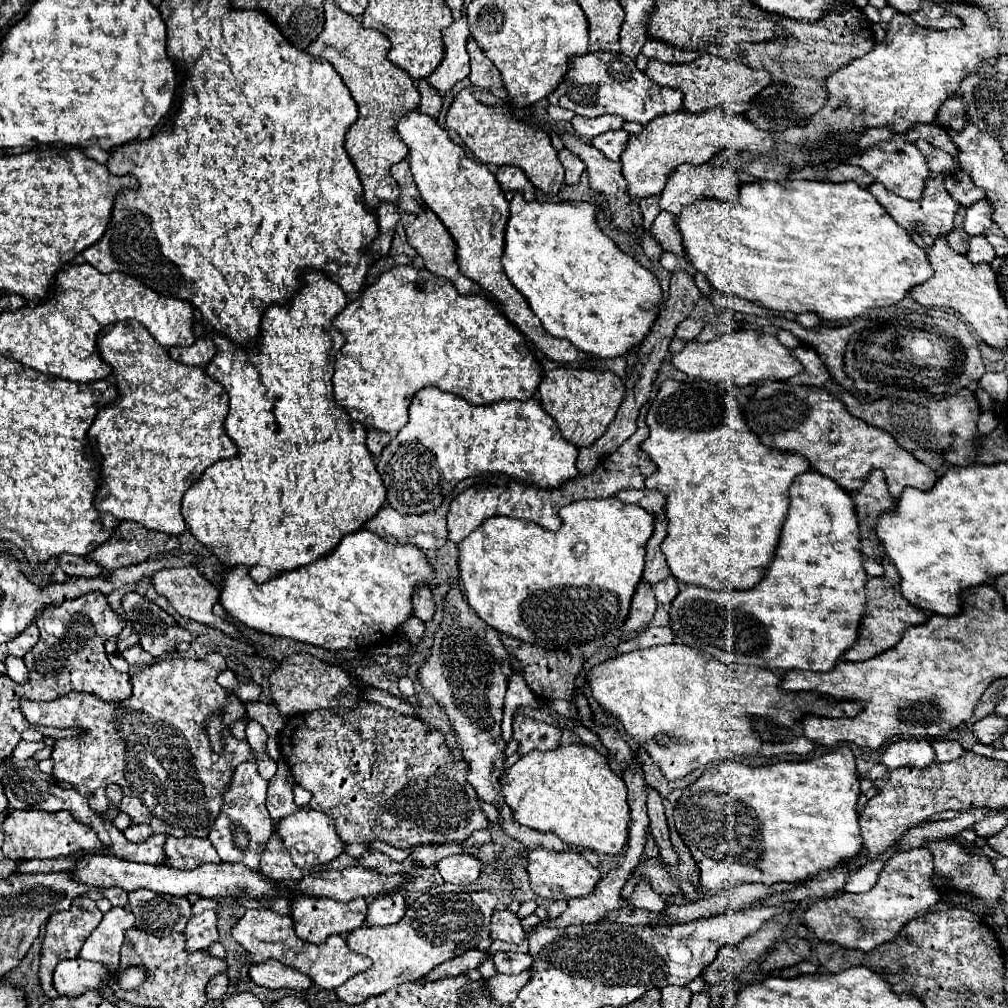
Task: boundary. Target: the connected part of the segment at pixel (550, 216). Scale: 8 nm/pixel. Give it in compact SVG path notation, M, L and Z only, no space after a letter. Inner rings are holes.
M517 191L511 199L511 213L509 213L509 221L507 221L507 227L505 227L505 251L503 251L503 269L509 277L509 281L515 285L515 289L527 299L531 311L541 319L543 327L553 335L553 337L561 337L561 339L567 339L571 341L577 349L581 349L583 353L587 355L593 355L593 357L599 357L599 359L605 359L605 357L619 357L619 355L625 355L631 347L635 347L637 343L641 343L645 339L645 335L651 331L651 325L653 321L657 319L657 313L659 313L659 301L661 301L661 289L659 289L659 283L657 279L645 269L641 267L635 259L631 259L629 255L621 253L617 249L617 245L607 239L603 235L603 231L597 227L597 221L595 221L595 205L591 203L583 203L583 207L575 205L575 203L539 203L539 201L525 201L523 195Z

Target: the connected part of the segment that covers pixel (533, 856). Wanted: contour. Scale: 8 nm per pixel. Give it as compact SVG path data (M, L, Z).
M535 849L529 853L529 865L527 873L531 879L531 889L545 897L545 899L571 899L571 897L585 897L589 895L595 885L601 881L601 873L597 867L593 867L581 853L577 851L541 851Z

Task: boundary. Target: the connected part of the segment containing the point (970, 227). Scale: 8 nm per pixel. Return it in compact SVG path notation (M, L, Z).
M981 199L977 203L973 203L967 209L967 217L965 217L965 231L969 235L987 235L989 229L993 227L993 219L991 219L991 205Z

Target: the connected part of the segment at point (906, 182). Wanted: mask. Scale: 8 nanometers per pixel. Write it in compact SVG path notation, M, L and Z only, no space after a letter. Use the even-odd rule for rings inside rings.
M901 139L897 141L879 141L877 145L865 149L859 157L859 165L875 177L875 181L883 183L889 191L897 193L899 197L905 199L919 199L923 193L925 179L931 177L931 171L927 167L925 157L913 143L905 143Z

